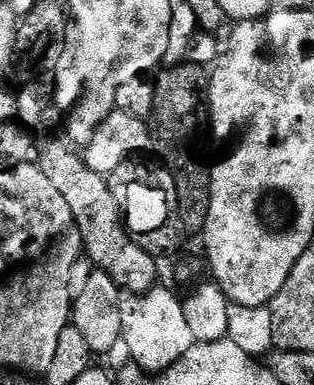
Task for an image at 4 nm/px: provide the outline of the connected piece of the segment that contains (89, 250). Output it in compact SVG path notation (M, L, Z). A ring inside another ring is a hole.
M46 142L43 146L41 143L36 150L36 165L42 169L44 176L48 176L52 188L64 196L68 208L72 208L72 216L82 237L85 257L101 273L108 275L119 290L139 296L147 294L149 290L155 289L159 263L131 240L122 212L110 191L109 181L103 175L92 172L83 155L79 151L77 154L76 151L69 150L74 148L63 142Z

